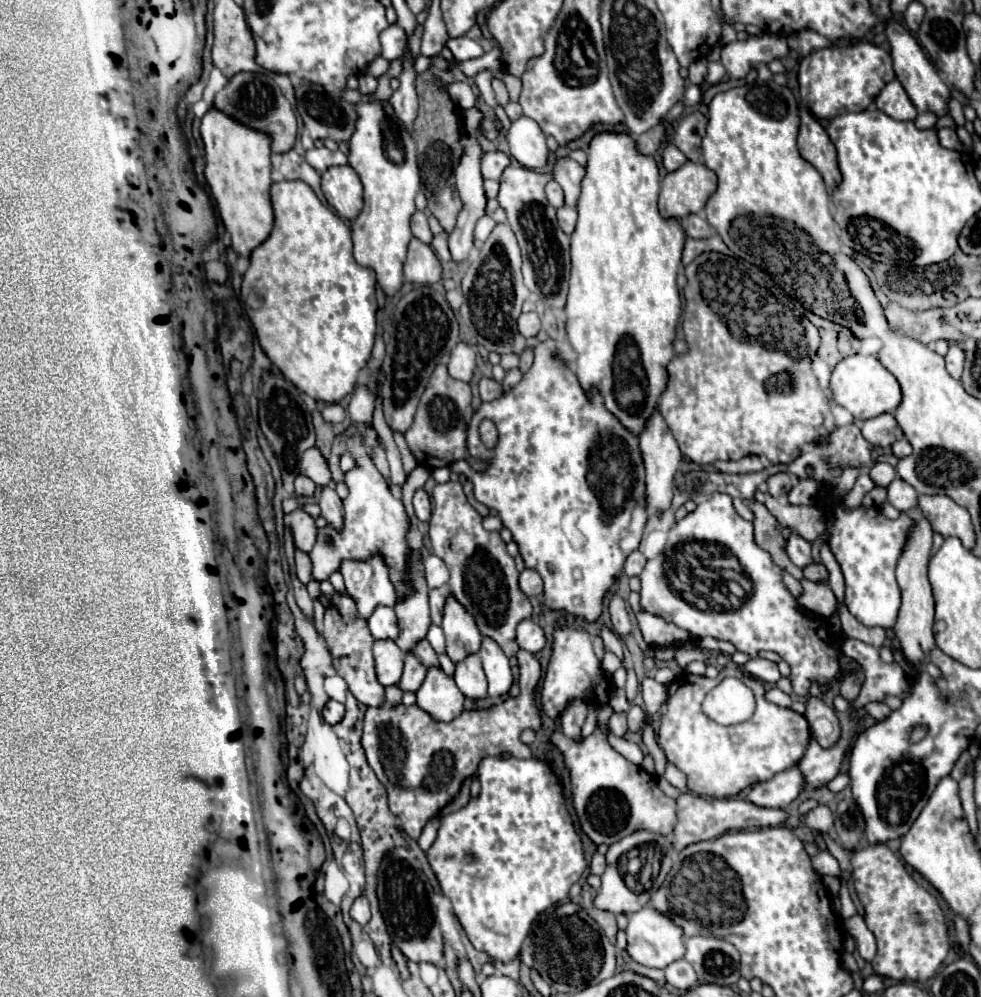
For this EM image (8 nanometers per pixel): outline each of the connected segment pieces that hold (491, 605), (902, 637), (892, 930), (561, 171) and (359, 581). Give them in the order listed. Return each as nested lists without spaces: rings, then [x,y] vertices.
[[[460,481],[438,483],[432,501],[430,543],[434,555],[448,565],[452,595],[474,615],[482,635],[492,637],[508,657],[516,655],[520,649],[516,643],[516,625],[530,617],[532,605],[518,587],[518,571],[514,559],[506,553],[506,543],[498,531],[486,531],[482,527],[482,517],[468,503]]]
[[[916,507],[912,515],[912,525],[908,529],[906,545],[902,549],[902,555],[896,565],[896,581],[902,593],[902,605],[898,611],[898,619],[894,625],[894,633],[902,645],[904,655],[908,661],[920,665],[926,653],[934,647],[934,637],[932,637],[932,621],[934,621],[934,601],[932,601],[932,589],[926,577],[926,567],[930,561],[930,549],[932,549],[932,525],[930,521],[922,515],[922,511]]]
[[[886,845],[854,851],[852,867],[852,880],[866,909],[866,925],[878,941],[878,953],[872,961],[874,971],[896,981],[926,981],[934,977],[948,955],[946,923],[936,899],[908,875],[904,863]]]
[[[560,157],[560,159],[556,159],[556,163],[552,167],[552,175],[554,175],[554,181],[564,189],[566,205],[574,207],[576,197],[580,193],[580,181],[584,177],[584,167],[570,157]]]
[[[374,553],[366,561],[342,561],[340,573],[346,583],[346,591],[356,601],[358,613],[370,617],[376,605],[394,605],[396,591],[390,581],[390,569],[382,555]]]

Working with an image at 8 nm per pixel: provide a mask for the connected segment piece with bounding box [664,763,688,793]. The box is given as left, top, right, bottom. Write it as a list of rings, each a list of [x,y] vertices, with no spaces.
[[[668,763],[666,771],[664,771],[664,779],[666,779],[670,785],[674,785],[676,789],[680,789],[682,793],[688,791],[688,789],[686,789],[686,777],[684,777],[684,773],[680,773],[680,769],[676,769],[672,763]]]

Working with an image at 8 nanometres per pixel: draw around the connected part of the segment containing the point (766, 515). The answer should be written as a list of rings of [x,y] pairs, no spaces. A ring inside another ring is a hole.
[[[744,501],[752,513],[754,513],[754,541],[758,547],[766,549],[772,559],[776,561],[776,565],[784,567],[794,579],[802,579],[802,571],[796,569],[790,559],[784,555],[784,545],[782,545],[782,533],[780,533],[780,523],[776,521],[774,515],[770,515],[770,511],[758,503],[758,501]]]

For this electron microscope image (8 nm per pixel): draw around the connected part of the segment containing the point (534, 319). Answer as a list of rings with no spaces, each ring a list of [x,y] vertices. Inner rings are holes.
[[[522,313],[518,317],[518,333],[522,337],[532,337],[540,331],[540,319],[536,313]]]

